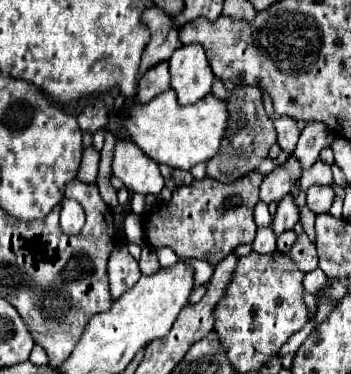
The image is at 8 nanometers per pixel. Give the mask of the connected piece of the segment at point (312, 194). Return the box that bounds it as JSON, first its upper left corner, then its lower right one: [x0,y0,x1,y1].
[307,185,335,213]

